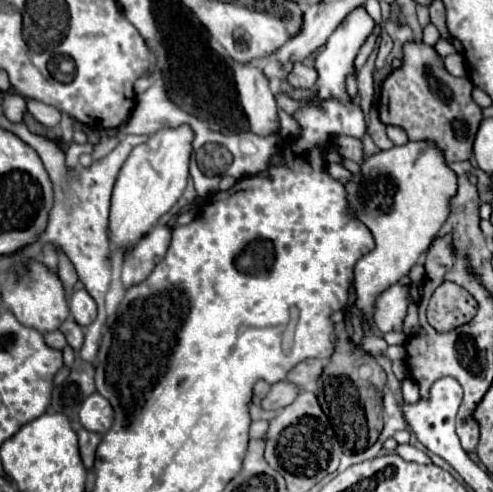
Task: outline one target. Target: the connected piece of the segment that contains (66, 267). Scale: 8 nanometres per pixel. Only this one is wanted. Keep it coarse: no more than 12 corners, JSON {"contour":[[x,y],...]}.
{"contour":[[59,254],[59,280],[67,294],[73,292],[77,274],[65,254]]}

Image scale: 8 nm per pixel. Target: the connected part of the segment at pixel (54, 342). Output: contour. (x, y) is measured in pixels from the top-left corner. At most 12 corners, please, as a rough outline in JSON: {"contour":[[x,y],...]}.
{"contour":[[59,330],[45,334],[45,344],[63,350],[67,340]]}

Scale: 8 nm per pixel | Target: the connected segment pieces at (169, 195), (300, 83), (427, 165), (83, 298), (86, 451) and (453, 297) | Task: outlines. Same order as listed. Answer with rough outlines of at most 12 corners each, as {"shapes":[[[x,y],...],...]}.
{"shapes":[[[163,128],[119,170],[109,242],[125,252],[181,198],[193,132]],[[293,62],[285,80],[293,88],[311,90],[317,72]],[[431,142],[365,158],[345,188],[377,244],[355,306],[409,274],[447,220],[457,176]],[[87,290],[69,300],[73,320],[85,328],[95,320],[97,306]],[[77,430],[81,460],[93,468],[101,434]],[[453,282],[431,296],[427,320],[437,332],[469,322],[475,298]]]}

